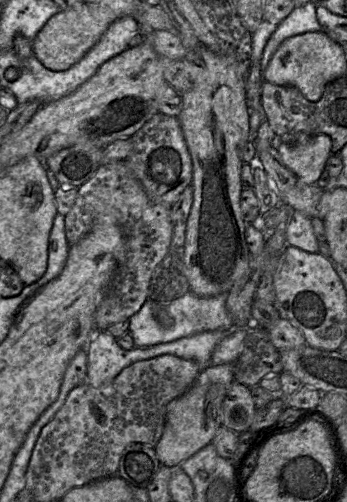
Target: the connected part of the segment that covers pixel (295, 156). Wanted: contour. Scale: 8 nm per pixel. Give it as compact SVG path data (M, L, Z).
M318 134L293 143L281 142L278 147L283 164L306 184L315 184L330 158L331 138Z

